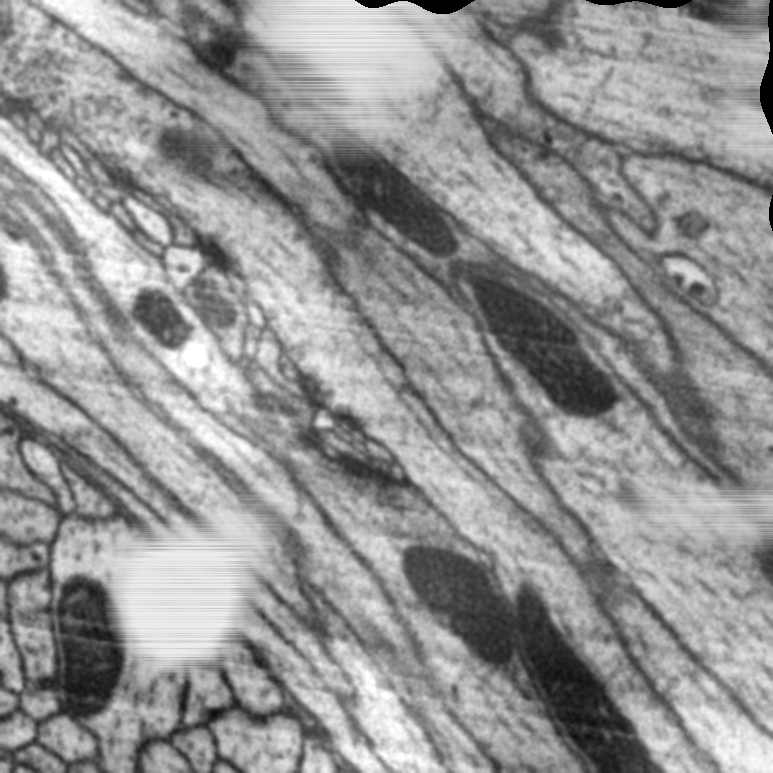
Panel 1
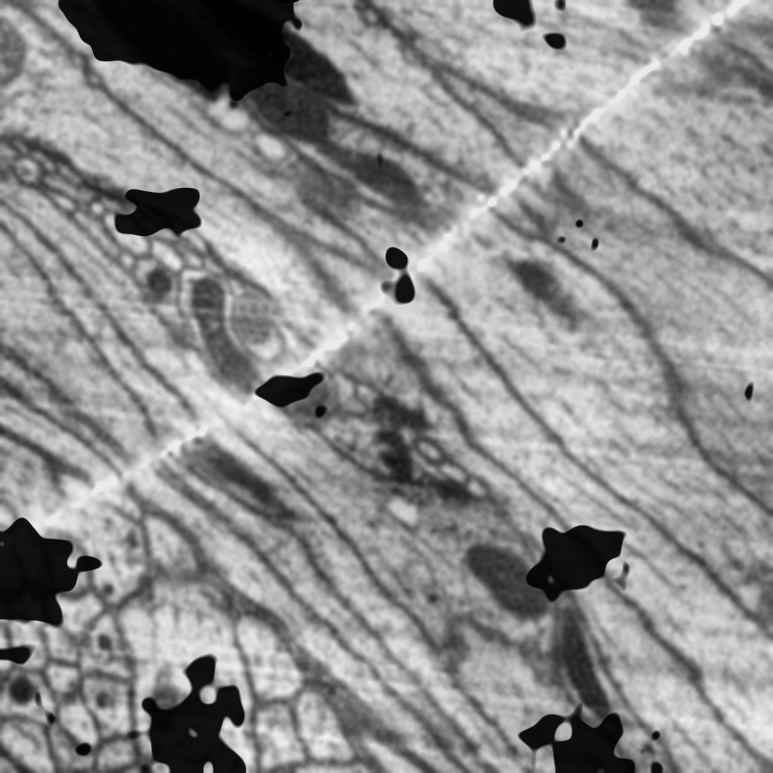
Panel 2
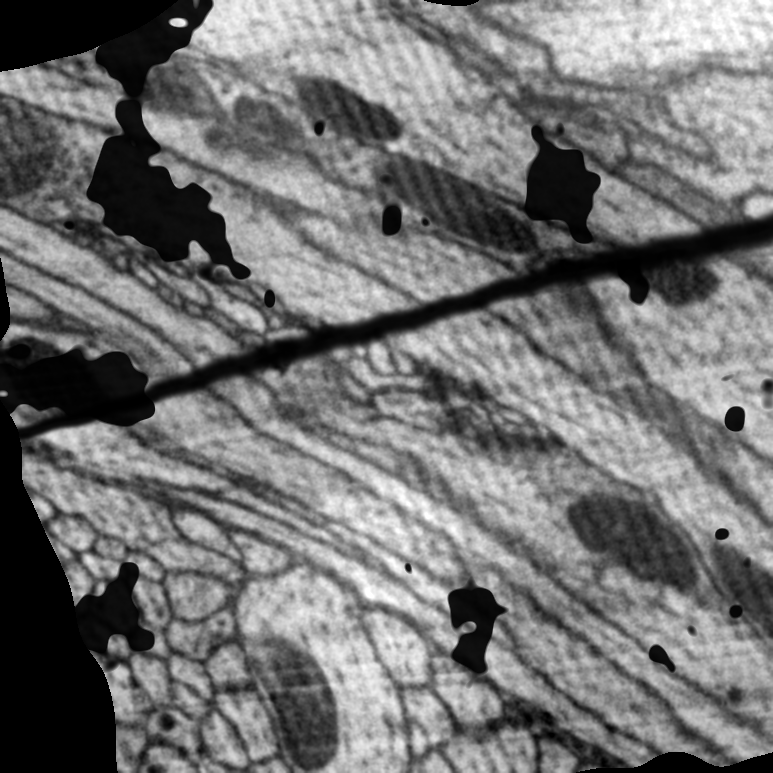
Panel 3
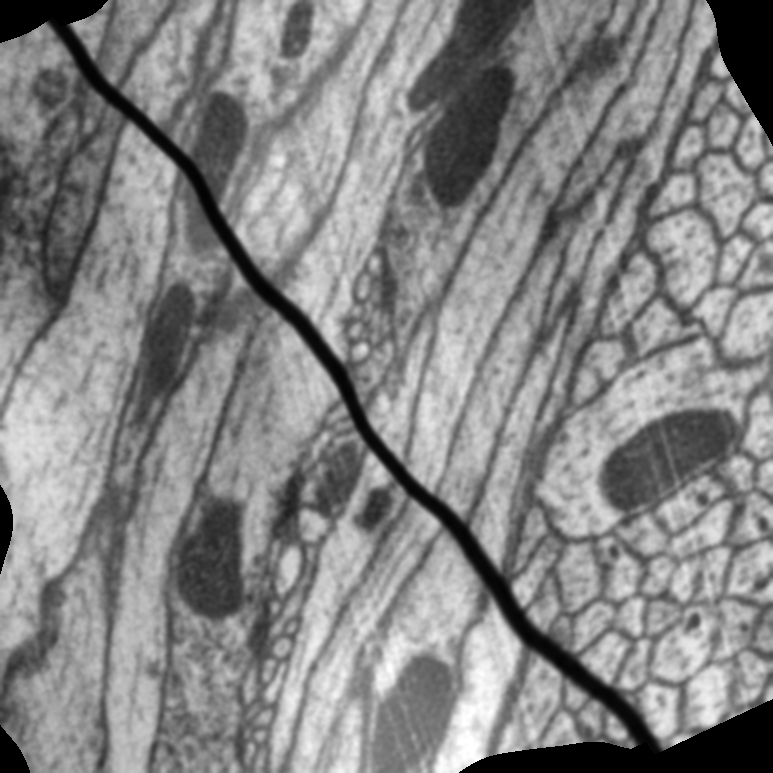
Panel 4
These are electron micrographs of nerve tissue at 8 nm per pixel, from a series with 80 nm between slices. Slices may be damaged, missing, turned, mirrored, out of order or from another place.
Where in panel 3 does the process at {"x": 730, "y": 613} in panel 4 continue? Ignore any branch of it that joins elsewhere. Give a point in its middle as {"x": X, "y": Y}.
{"x": 124, "y": 748}

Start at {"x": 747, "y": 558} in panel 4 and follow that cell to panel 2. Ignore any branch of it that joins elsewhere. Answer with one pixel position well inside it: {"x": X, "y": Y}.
{"x": 27, "y": 741}

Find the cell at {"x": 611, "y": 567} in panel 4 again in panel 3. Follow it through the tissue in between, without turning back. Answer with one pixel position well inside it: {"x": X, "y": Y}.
{"x": 196, "y": 640}

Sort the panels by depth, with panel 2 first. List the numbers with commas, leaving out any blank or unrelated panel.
2, 3, 1, 4

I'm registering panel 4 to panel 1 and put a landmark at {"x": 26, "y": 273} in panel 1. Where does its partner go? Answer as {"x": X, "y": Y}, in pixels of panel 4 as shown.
{"x": 397, "y": 657}

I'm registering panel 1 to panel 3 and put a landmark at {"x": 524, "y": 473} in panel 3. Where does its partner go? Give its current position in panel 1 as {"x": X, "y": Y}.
{"x": 370, "y": 506}

